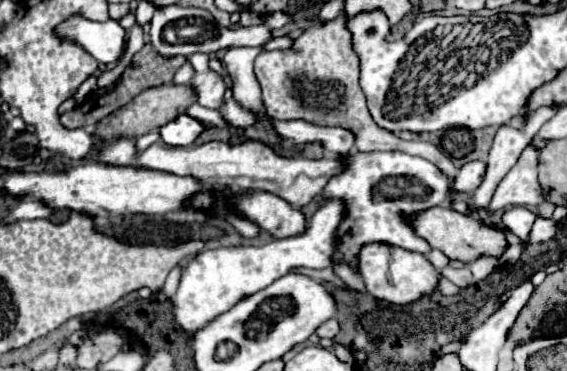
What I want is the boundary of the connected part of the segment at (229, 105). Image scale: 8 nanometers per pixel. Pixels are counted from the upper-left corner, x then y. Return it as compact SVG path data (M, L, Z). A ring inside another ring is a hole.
M227 89L227 93L225 93L225 101L223 101L223 105L219 107L219 111L223 113L225 121L229 121L229 123L235 125L235 127L247 129L247 127L251 127L251 125L255 123L255 115L253 115L251 111L243 109L243 107L231 97L231 91L229 91L229 89Z

